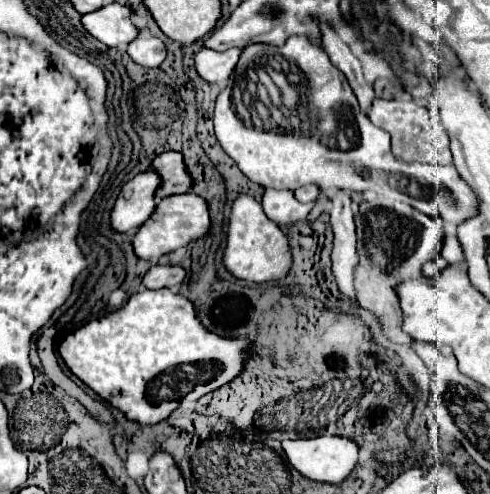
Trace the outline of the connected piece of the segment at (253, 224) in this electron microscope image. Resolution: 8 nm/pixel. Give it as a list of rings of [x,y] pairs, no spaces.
[[[241,194],[233,204],[233,214],[227,230],[227,252],[223,254],[223,262],[233,276],[257,284],[279,280],[291,268],[291,252],[285,234],[275,222],[265,216],[259,202],[247,194]]]

